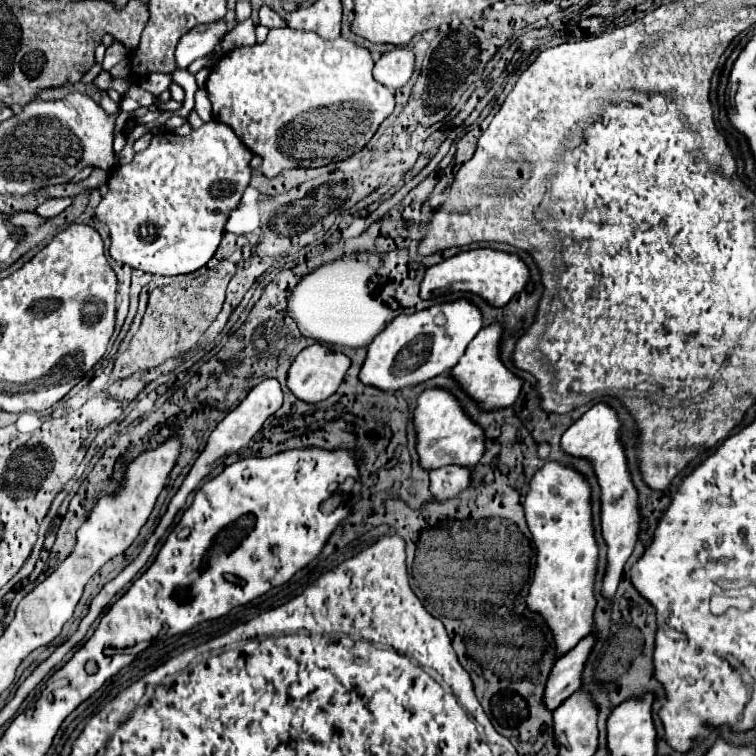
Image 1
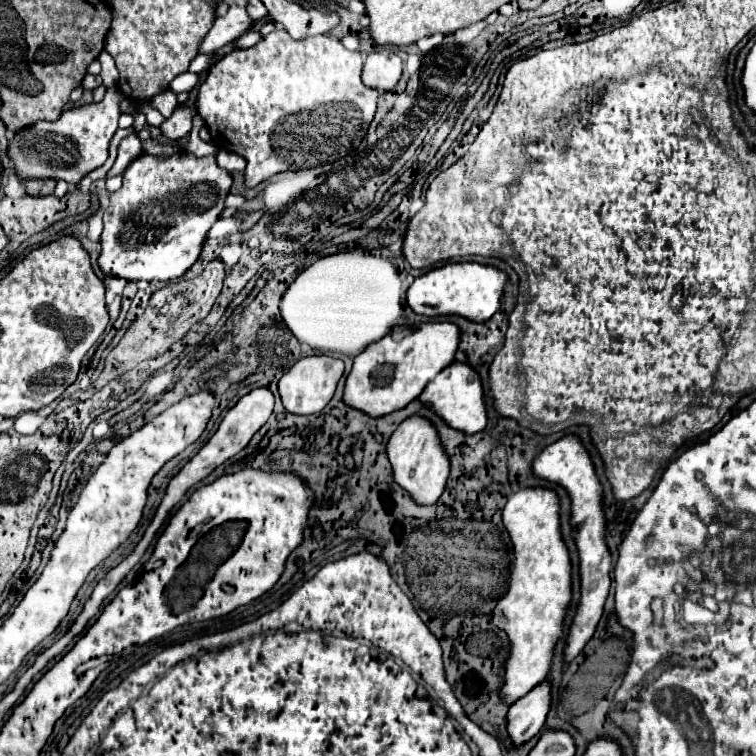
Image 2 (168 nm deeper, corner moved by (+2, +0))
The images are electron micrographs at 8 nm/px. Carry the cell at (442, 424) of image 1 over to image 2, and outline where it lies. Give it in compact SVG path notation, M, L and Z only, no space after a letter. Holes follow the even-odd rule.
M423 417L405 419L389 437L385 453L391 463L393 481L401 489L405 489L417 505L435 505L439 501L449 475L449 459L437 437L437 431L429 421L425 421Z

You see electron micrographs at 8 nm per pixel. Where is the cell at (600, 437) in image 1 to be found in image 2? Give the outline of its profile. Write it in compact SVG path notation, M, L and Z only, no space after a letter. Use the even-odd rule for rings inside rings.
M565 435L563 439L555 441L553 445L547 445L531 463L531 473L539 479L545 479L549 483L555 483L563 487L571 499L571 523L575 527L573 541L579 551L579 579L581 579L581 597L575 609L573 623L569 627L565 647L563 647L563 661L573 661L583 645L591 639L595 633L595 627L603 615L603 603L609 595L611 585L611 553L605 543L605 517L603 517L603 505L601 505L601 483L595 475L593 463L585 447L575 435Z

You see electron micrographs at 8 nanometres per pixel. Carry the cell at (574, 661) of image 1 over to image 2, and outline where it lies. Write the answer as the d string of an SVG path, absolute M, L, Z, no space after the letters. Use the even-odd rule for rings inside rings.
M543 681L539 687L533 687L531 693L527 693L523 699L515 701L507 711L507 735L511 739L513 747L521 747L527 741L531 741L545 725L545 715L549 711L549 683Z

